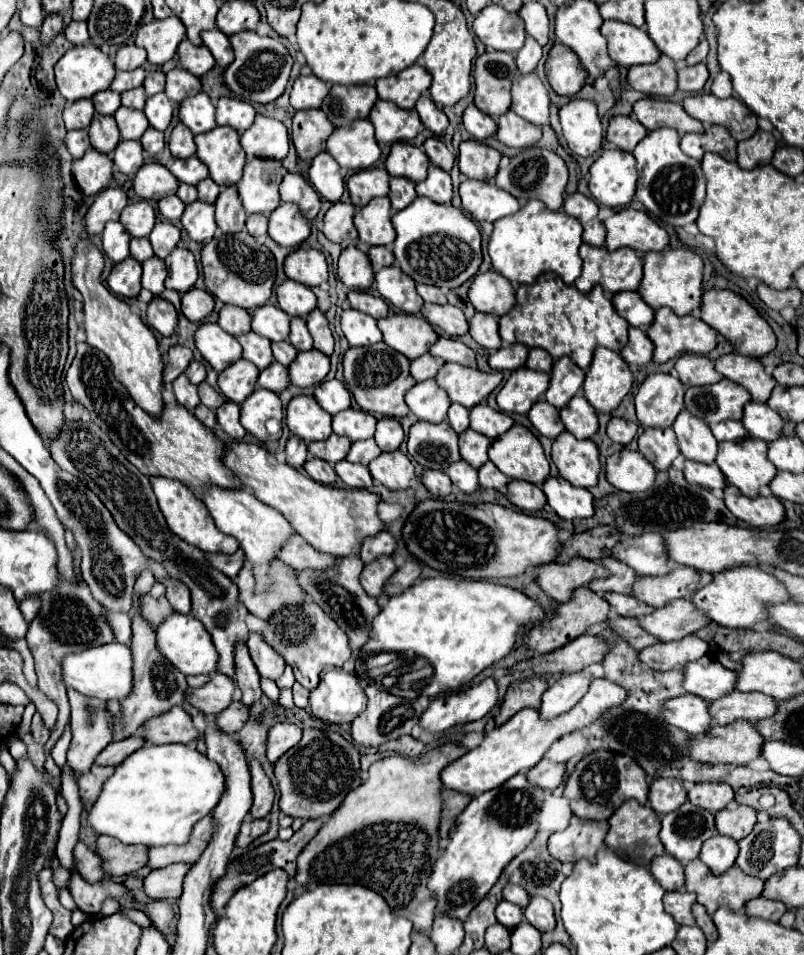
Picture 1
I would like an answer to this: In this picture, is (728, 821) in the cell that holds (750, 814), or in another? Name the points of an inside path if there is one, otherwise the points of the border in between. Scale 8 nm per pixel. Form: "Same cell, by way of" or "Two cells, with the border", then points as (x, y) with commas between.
Same cell, by way of (730, 819)

